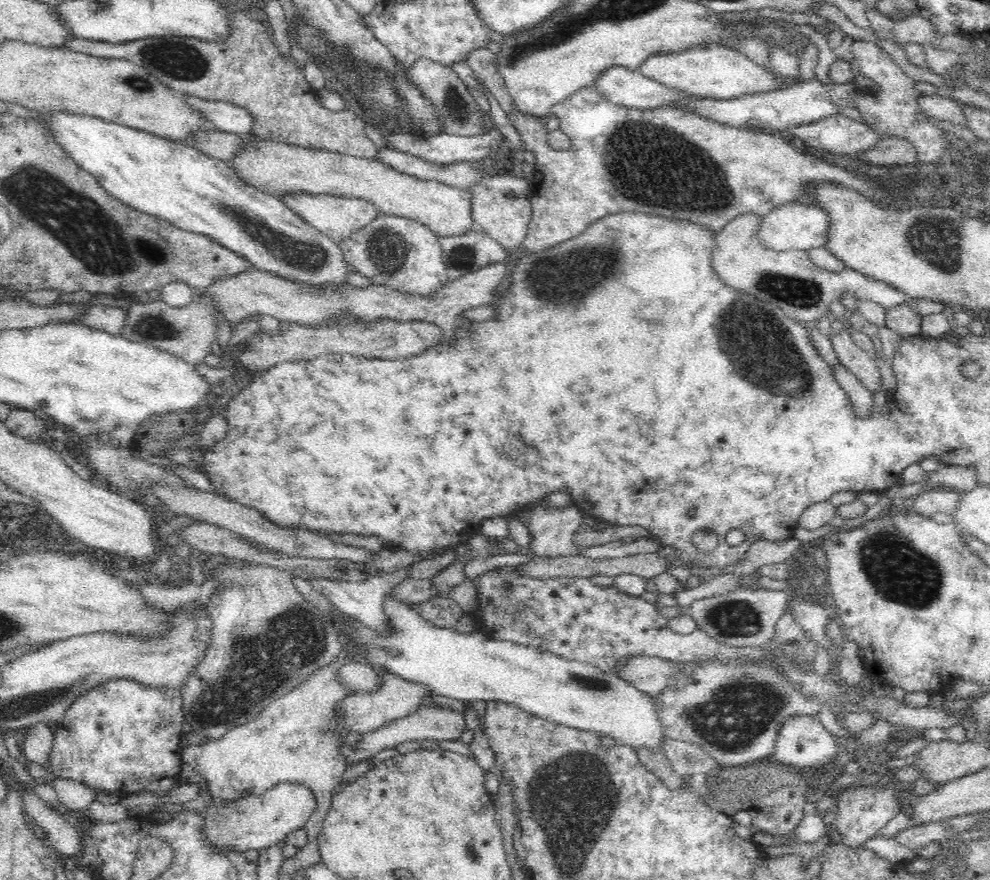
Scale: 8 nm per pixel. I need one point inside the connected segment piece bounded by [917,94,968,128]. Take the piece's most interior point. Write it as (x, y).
(939, 107)

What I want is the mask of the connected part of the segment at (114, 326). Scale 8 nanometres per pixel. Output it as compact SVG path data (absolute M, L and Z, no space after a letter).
M96 304L88 312L84 312L75 322L120 336L122 328L124 328L124 322L126 322L126 316L128 316L128 311L126 310L116 306Z

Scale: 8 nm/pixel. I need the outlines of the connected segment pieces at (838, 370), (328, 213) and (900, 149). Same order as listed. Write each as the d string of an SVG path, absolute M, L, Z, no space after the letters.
M842 364L831 367L831 372L840 383L840 386L848 393L849 399L853 404L854 414L858 418L868 418L874 406L872 391L862 386L858 377Z
M288 193L278 196L279 199L293 210L304 222L317 228L326 236L329 236L337 245L344 238L348 238L354 230L370 224L378 215L382 214L371 202L361 198L346 198L332 195L311 195L308 193Z
M900 137L885 138L885 140L882 140L880 143L877 143L877 146L873 150L870 150L870 151L864 152L864 153L859 153L858 155L854 155L854 156L860 156L860 160L864 160L864 162L866 162L866 163L875 164L876 166L892 166L892 164L896 164L896 165L912 164L914 162L916 162L916 160L918 160L918 154L915 151L914 144L911 144L906 138L900 138Z

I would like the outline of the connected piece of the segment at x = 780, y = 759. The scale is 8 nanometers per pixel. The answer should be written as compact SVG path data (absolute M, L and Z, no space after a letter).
M790 715L786 717L778 733L775 751L770 764L790 766L793 770L806 771L810 768L817 769L830 762L836 762L836 753L840 748L836 745L835 737L826 731L816 717L810 715Z

